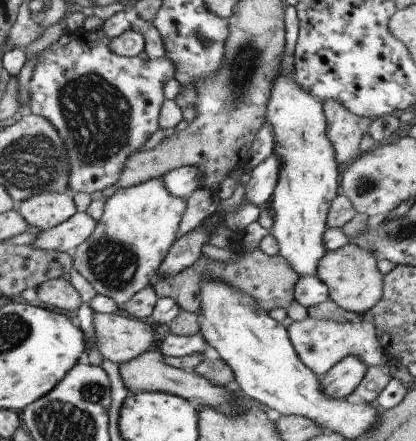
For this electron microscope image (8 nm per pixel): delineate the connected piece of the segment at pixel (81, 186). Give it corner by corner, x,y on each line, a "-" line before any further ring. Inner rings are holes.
82,27
75,31
64,31
64,34
59,38
56,43
49,45
43,49
38,55
38,62
35,66
31,79
29,81
29,92
31,96
28,112
45,117
53,123
59,131
59,134
63,137
69,148
69,156
71,162
72,173
70,176
70,191
72,195
77,192
81,193
95,193
95,191
104,192
110,186
116,185
121,178
123,169
126,167
126,162
130,159
132,154
141,151
141,145
145,145
145,141
153,135
160,128
160,119
162,116
163,107
166,104
165,93
163,93
163,87
169,79
175,79
178,75
178,67
176,63
167,56
163,59
143,59
143,57
129,58
126,56
118,55
117,52
112,50
111,37
107,36
105,31
98,29
97,31
85,31

